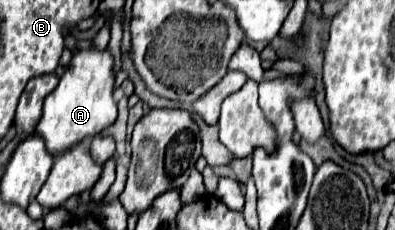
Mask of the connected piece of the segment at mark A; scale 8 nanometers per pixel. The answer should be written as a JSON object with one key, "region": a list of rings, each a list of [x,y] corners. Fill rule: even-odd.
{"region":[[[82,50],[78,52],[68,70],[62,74],[58,86],[54,92],[44,100],[42,118],[38,120],[34,134],[38,134],[46,150],[52,156],[58,156],[60,152],[80,144],[86,138],[96,136],[112,120],[116,120],[116,102],[112,98],[114,90],[114,74],[112,74],[112,56],[108,50]]]}

